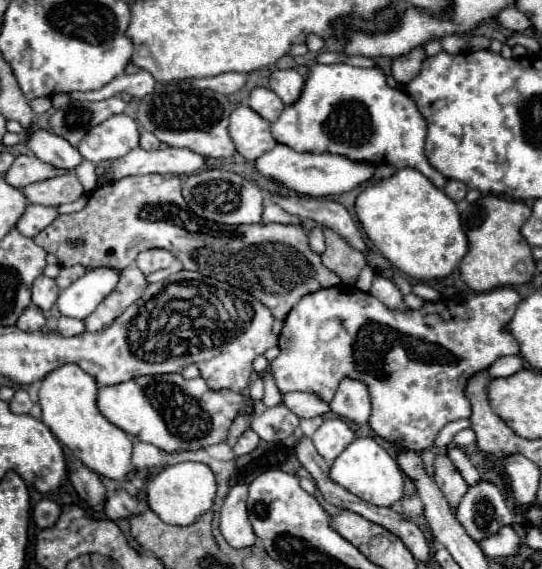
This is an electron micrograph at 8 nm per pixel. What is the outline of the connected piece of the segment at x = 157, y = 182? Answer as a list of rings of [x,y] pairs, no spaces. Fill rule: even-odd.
[[[131,175],[119,181],[97,187],[89,195],[89,203],[83,211],[71,215],[59,215],[55,223],[45,227],[35,243],[43,247],[47,253],[53,253],[59,259],[59,265],[83,265],[83,267],[115,267],[125,269],[135,261],[135,257],[145,249],[167,249],[181,263],[183,269],[199,271],[205,277],[215,277],[217,281],[225,281],[233,287],[239,287],[251,293],[257,301],[271,309],[273,317],[283,321],[289,309],[309,293],[315,293],[325,287],[341,285],[341,279],[321,263],[321,257],[309,247],[309,231],[303,225],[283,225],[283,223],[253,223],[253,225],[219,225],[207,219],[197,217],[189,211],[183,195],[181,195],[181,179],[163,179],[161,175]]]

